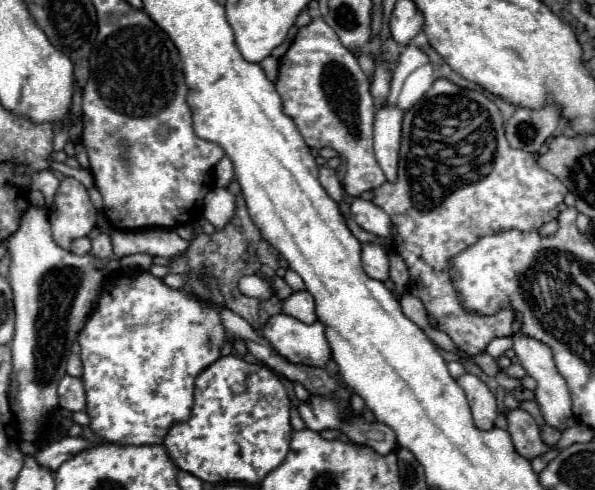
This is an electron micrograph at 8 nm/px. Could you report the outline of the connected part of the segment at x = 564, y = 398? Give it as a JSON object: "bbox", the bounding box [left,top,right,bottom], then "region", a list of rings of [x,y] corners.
{"bbox":[513,332,577,428],"region":[[[517,332],[513,336],[513,350],[515,350],[515,356],[519,360],[519,364],[525,368],[525,372],[535,378],[537,382],[537,388],[535,388],[535,402],[545,418],[545,422],[551,426],[551,428],[565,428],[565,426],[575,426],[577,420],[571,412],[571,394],[567,392],[567,384],[565,380],[559,376],[559,372],[555,372],[555,362],[553,362],[553,356],[551,356],[551,350],[545,346],[545,344],[539,344],[539,340],[531,340],[529,336],[523,336],[521,332]]]}

